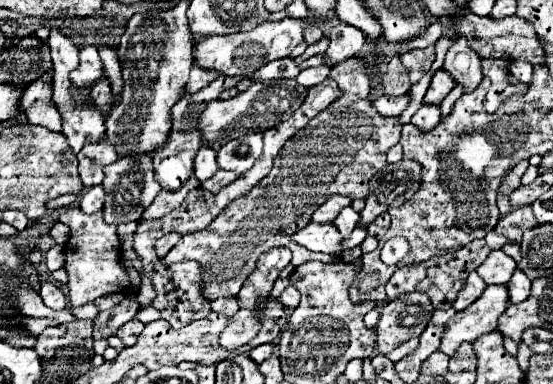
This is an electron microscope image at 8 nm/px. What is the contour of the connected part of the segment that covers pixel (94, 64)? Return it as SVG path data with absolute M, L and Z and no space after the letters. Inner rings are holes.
M86 44L80 50L80 66L78 66L78 70L74 70L70 74L72 86L74 88L92 86L100 78L106 78L106 74L104 74L104 66L102 66L102 60L98 56L98 50L96 50L96 46Z

